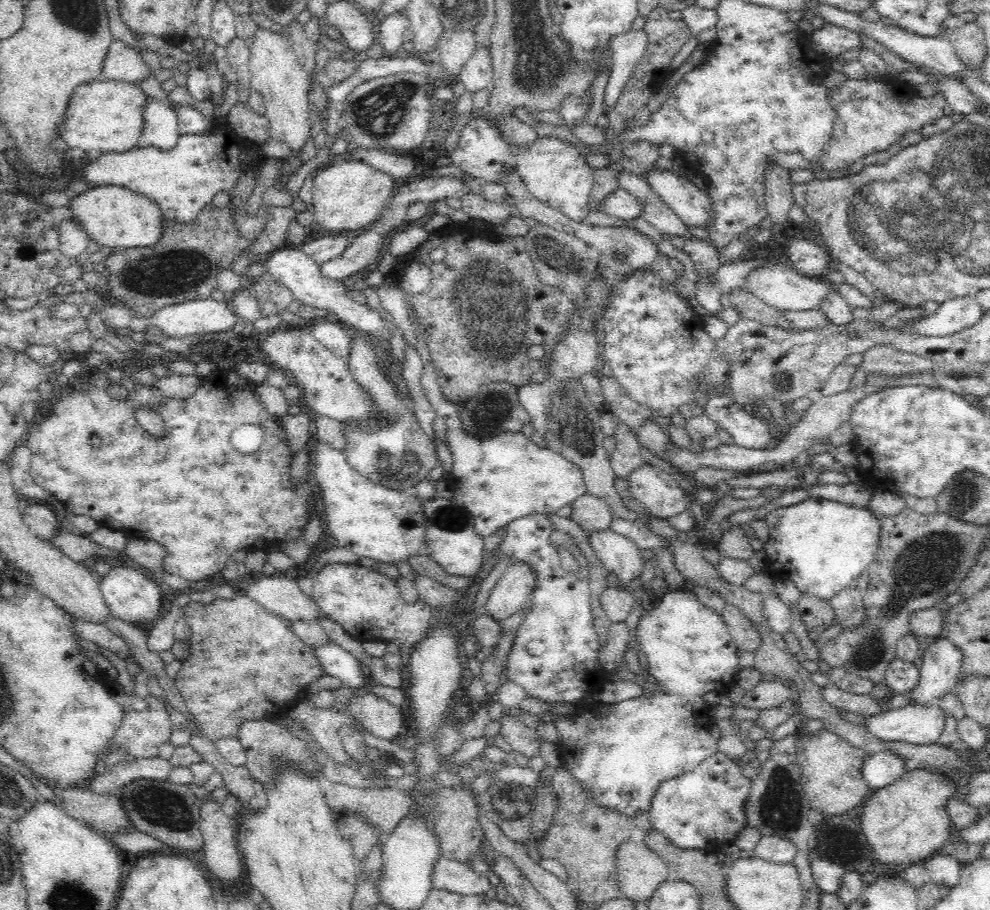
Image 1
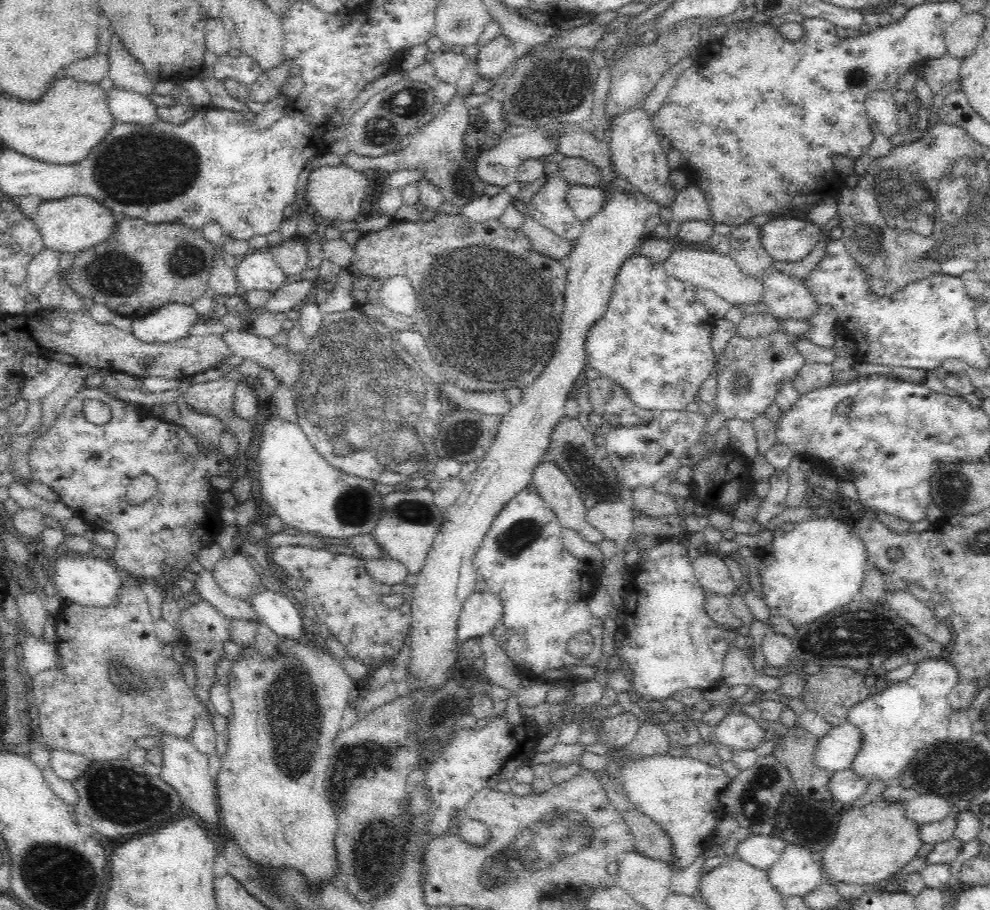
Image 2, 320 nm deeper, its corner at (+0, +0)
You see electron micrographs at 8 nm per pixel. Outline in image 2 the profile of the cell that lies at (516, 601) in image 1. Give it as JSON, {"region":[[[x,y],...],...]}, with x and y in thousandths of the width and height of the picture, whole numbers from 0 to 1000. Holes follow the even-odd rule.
{"region":[[[493,648],[479,651],[467,666],[462,685],[462,708],[485,701],[501,689],[508,677],[505,657]]]}

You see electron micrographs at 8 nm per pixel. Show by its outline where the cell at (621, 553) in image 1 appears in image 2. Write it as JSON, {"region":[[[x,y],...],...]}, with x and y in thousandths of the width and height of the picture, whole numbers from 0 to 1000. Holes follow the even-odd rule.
{"region":[[[548,505],[545,510],[539,512],[535,532],[537,532],[547,548],[549,548],[549,552],[563,565],[563,570],[569,580],[577,580],[584,585],[598,602],[601,602],[605,596],[611,592],[606,584],[594,576],[594,573],[591,570],[593,560],[588,549],[584,546],[584,538],[582,538],[582,535],[574,527],[572,520],[564,515],[558,507]]]}

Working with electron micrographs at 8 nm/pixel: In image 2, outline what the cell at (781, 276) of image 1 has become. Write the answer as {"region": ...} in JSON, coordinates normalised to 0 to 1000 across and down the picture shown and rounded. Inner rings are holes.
{"region":[[[681,269],[677,281],[670,288],[671,297],[679,304],[702,314],[718,319],[737,335],[764,334],[770,332],[770,307],[752,303],[737,280],[728,280],[722,275],[704,275]]]}

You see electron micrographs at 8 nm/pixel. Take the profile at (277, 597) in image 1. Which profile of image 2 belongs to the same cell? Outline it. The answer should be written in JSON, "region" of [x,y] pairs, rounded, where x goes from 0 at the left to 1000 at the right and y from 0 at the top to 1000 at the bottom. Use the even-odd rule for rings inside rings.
{"region":[[[244,604],[229,613],[226,609],[216,622],[213,631],[219,644],[233,657],[253,660],[254,656],[266,646],[263,633],[253,622]]]}

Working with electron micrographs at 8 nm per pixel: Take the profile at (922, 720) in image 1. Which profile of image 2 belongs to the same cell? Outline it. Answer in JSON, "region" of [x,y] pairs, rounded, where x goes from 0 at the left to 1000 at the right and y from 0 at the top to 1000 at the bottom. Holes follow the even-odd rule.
{"region":[[[853,792],[845,799],[840,799],[835,807],[830,810],[824,811],[824,824],[820,829],[820,836],[822,841],[828,845],[834,845],[840,848],[846,848],[859,844],[861,840],[861,833],[863,829],[867,826],[869,822],[869,815],[871,815],[871,805],[865,798]]]}

